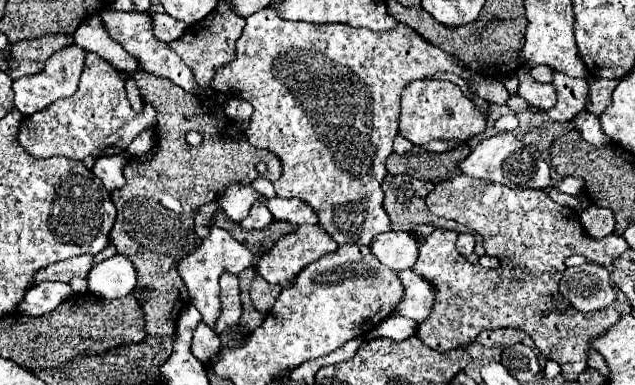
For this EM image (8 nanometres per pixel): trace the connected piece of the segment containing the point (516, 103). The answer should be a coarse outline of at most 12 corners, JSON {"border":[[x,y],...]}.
{"border":[[509,94],[507,106],[513,112],[529,112],[527,104],[519,94]]}

